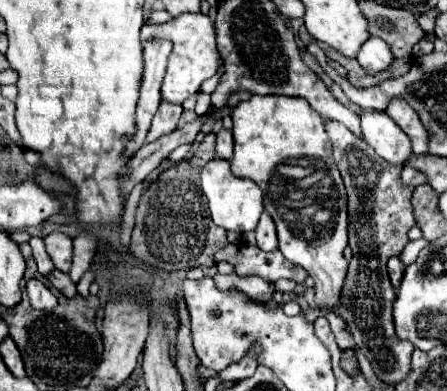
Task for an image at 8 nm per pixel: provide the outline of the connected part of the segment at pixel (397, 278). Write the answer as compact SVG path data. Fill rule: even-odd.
M393 256L393 258L389 258L387 268L389 268L389 278L391 278L391 284L393 284L393 288L397 290L397 286L401 284L401 274L403 274L403 270L405 270L405 264L403 264L397 256Z

